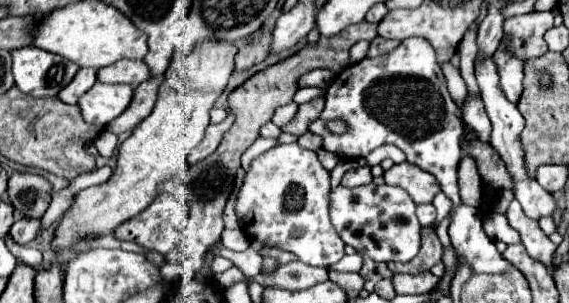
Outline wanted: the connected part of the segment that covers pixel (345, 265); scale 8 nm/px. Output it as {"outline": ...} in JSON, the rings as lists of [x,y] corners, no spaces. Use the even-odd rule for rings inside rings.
{"outline":[[[355,253],[355,255],[345,255],[339,263],[337,263],[337,267],[327,267],[329,271],[361,271],[361,267],[363,267],[363,259],[361,259],[361,255],[359,253]]]}

